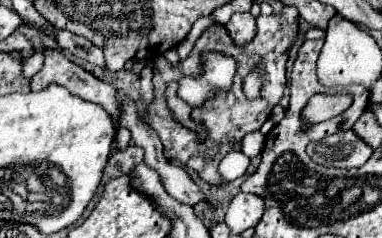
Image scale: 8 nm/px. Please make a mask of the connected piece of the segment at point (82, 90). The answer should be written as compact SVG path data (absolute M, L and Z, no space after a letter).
M58 51L44 53L44 67L40 73L36 73L32 77L30 87L32 87L32 91L42 91L50 83L62 85L72 95L78 95L84 101L104 107L104 111L114 119L114 129L120 127L116 89L110 83L96 79L92 73L84 71L82 67L78 67L76 63L72 63L68 57L64 57Z

